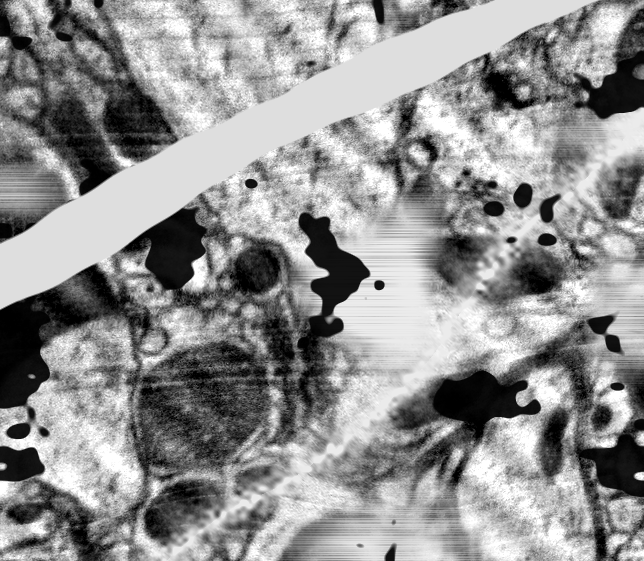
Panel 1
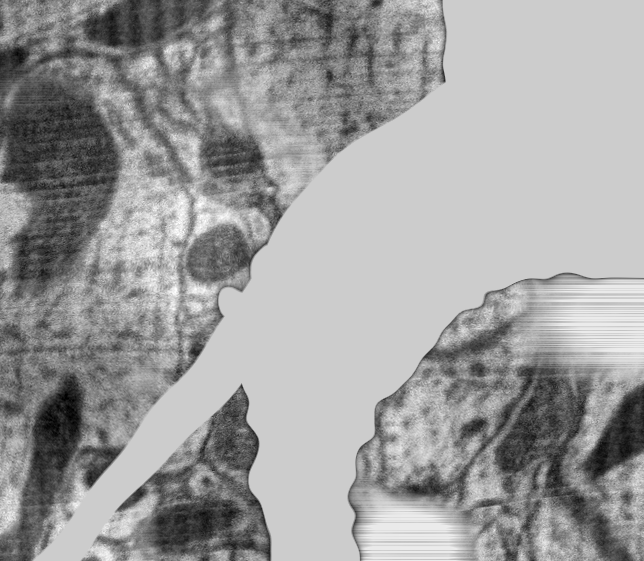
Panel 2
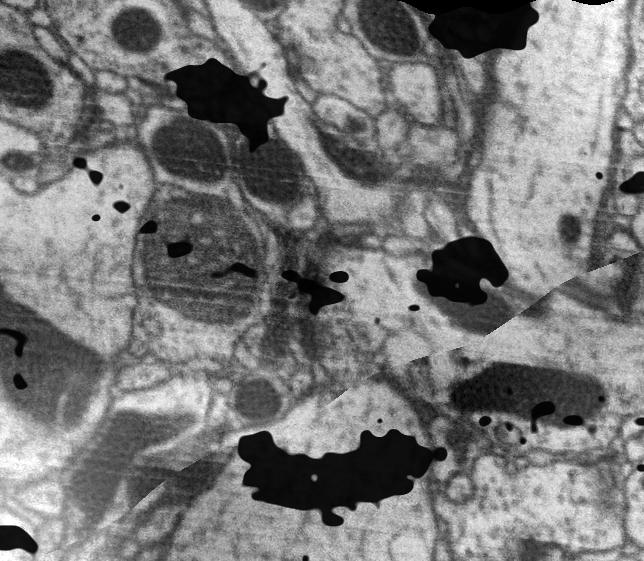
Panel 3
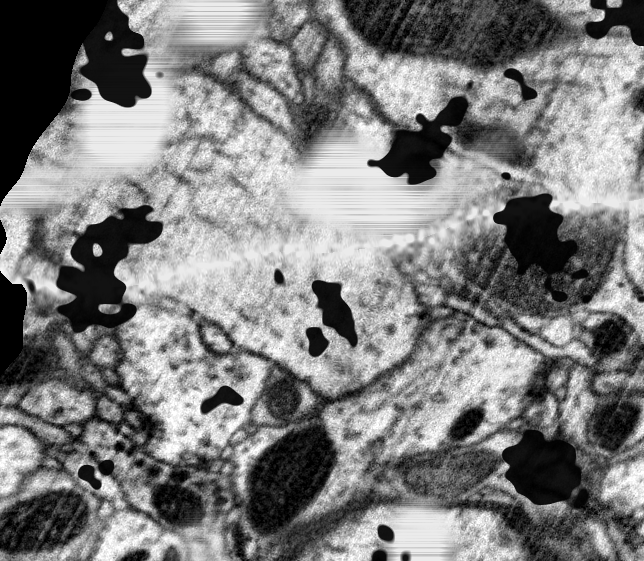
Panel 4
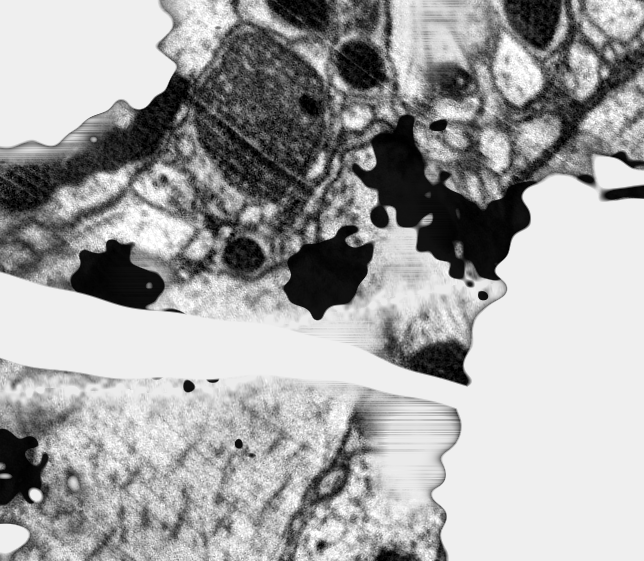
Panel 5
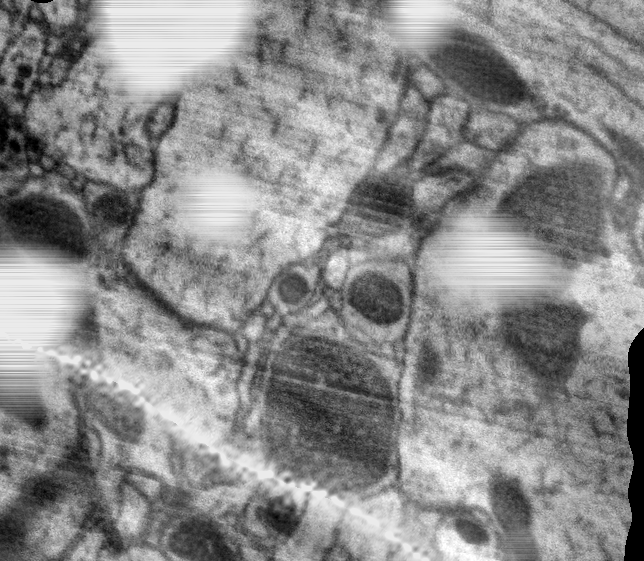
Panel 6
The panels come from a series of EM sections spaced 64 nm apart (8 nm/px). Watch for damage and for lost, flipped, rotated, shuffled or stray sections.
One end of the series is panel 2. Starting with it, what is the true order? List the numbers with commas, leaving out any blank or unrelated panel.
2, 6, 4, 5, 1, 3

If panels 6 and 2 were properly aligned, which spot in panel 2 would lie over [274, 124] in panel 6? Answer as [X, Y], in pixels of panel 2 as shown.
[344, 96]

